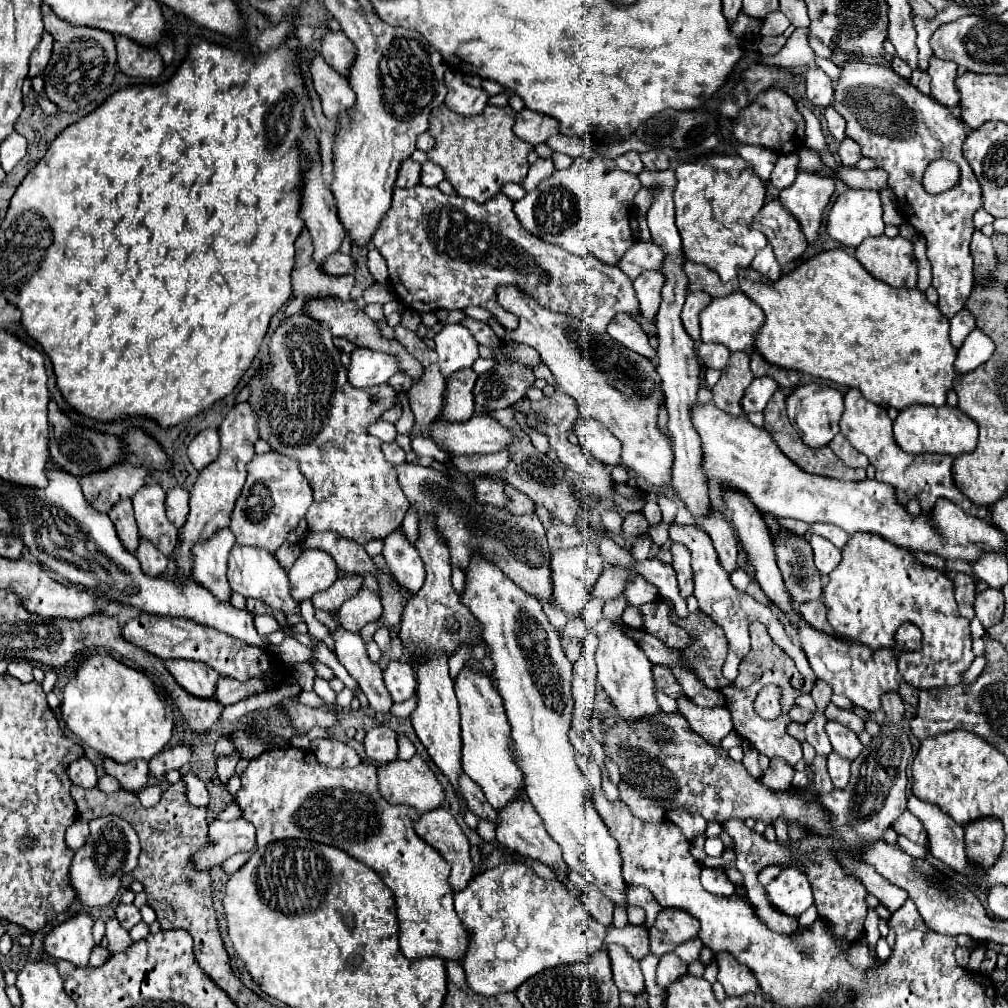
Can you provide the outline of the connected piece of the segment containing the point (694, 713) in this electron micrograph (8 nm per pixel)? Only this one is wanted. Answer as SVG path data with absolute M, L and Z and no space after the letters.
M689 696L677 698L677 706L679 712L687 718L689 726L713 746L719 746L721 738L725 738L733 730L733 722L725 706L702 708L693 703Z

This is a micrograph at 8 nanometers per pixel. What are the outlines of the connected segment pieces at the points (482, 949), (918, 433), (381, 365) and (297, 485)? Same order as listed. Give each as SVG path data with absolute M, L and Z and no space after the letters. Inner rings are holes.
M503 862L483 874L475 876L469 886L461 892L455 892L455 912L471 934L469 950L463 958L463 968L467 974L469 986L483 996L497 996L503 992L513 992L527 978L561 964L577 964L605 948L607 926L597 922L581 898L573 898L565 886L557 880L543 880L533 872L531 866L523 862Z
M909 406L907 410L901 410L897 420L893 422L893 434L899 448L903 448L909 454L949 454L949 456L961 456L969 454L977 448L979 430L977 424L965 416L959 408L943 406Z
M357 348L351 354L349 382L357 388L387 382L395 372L399 372L399 362L391 354L381 354L365 348Z
M277 452L257 454L247 464L247 482L231 514L229 528L235 534L235 542L239 546L257 546L269 552L277 550L285 540L301 542L307 534L305 512L311 506L311 500L309 482L299 472L295 460Z

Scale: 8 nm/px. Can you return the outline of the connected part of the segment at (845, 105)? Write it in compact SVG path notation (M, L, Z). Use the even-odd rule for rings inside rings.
M851 60L843 66L841 80L835 82L833 108L847 120L845 134L849 134L849 138L859 142L863 156L873 158L879 168L889 172L889 188L897 196L897 206L901 214L927 240L927 258L933 268L933 286L939 292L939 310L947 318L953 318L965 306L965 298L973 290L973 258L969 252L969 242L975 232L973 214L981 208L981 186L969 162L965 162L965 156L961 152L961 146L967 138L965 124L947 106L941 106L937 100L933 100L931 96L911 86L907 78L901 78L891 68L861 62L861 60ZM937 158L955 162L961 170L961 176L959 176L957 186L953 186L951 190L941 192L941 194L927 194L927 190L923 188L923 174L927 166Z

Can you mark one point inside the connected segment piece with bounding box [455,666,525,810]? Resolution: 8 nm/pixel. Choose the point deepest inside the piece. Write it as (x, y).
(484, 728)

